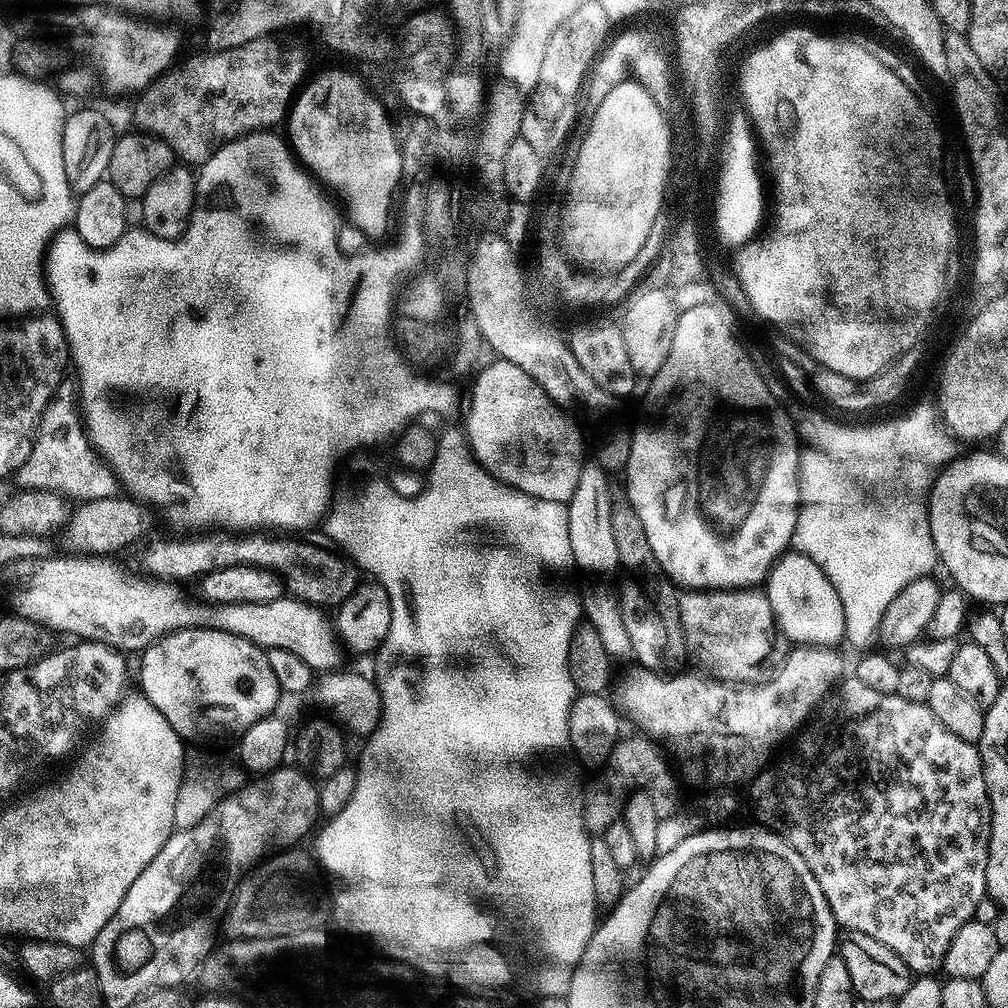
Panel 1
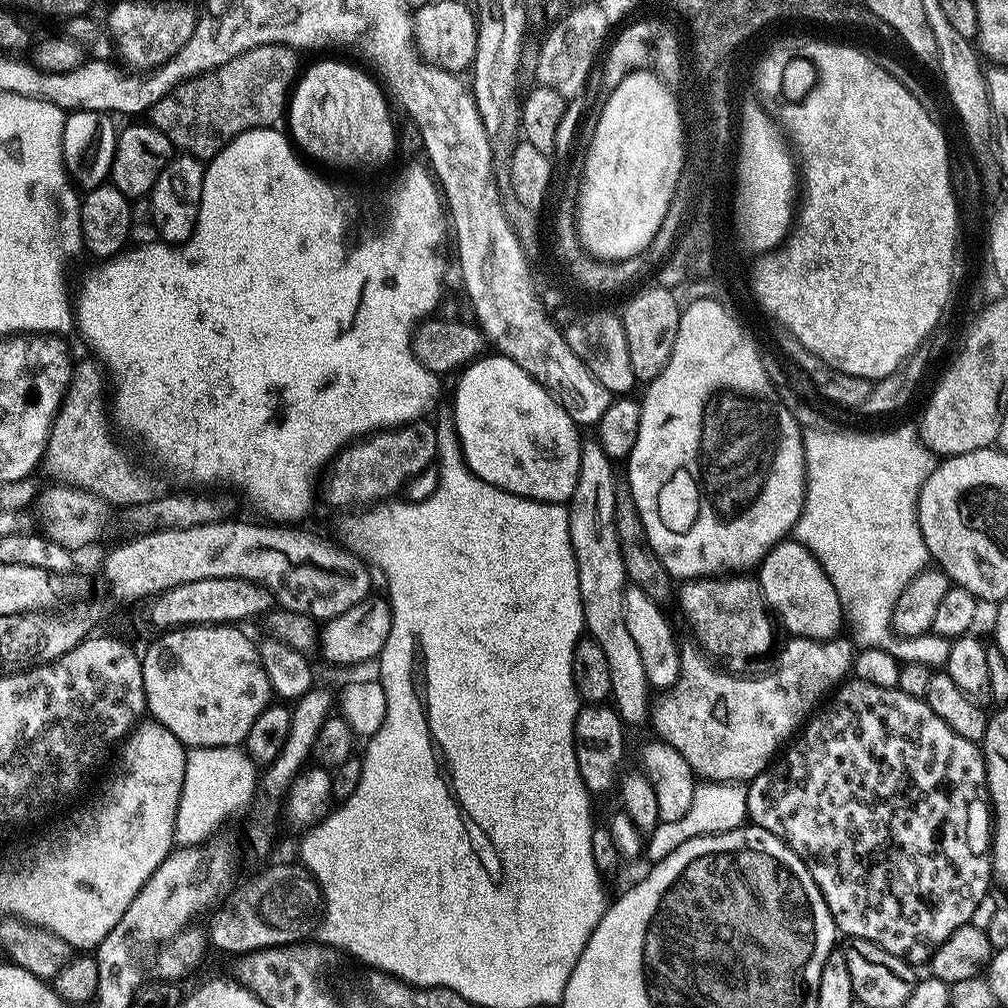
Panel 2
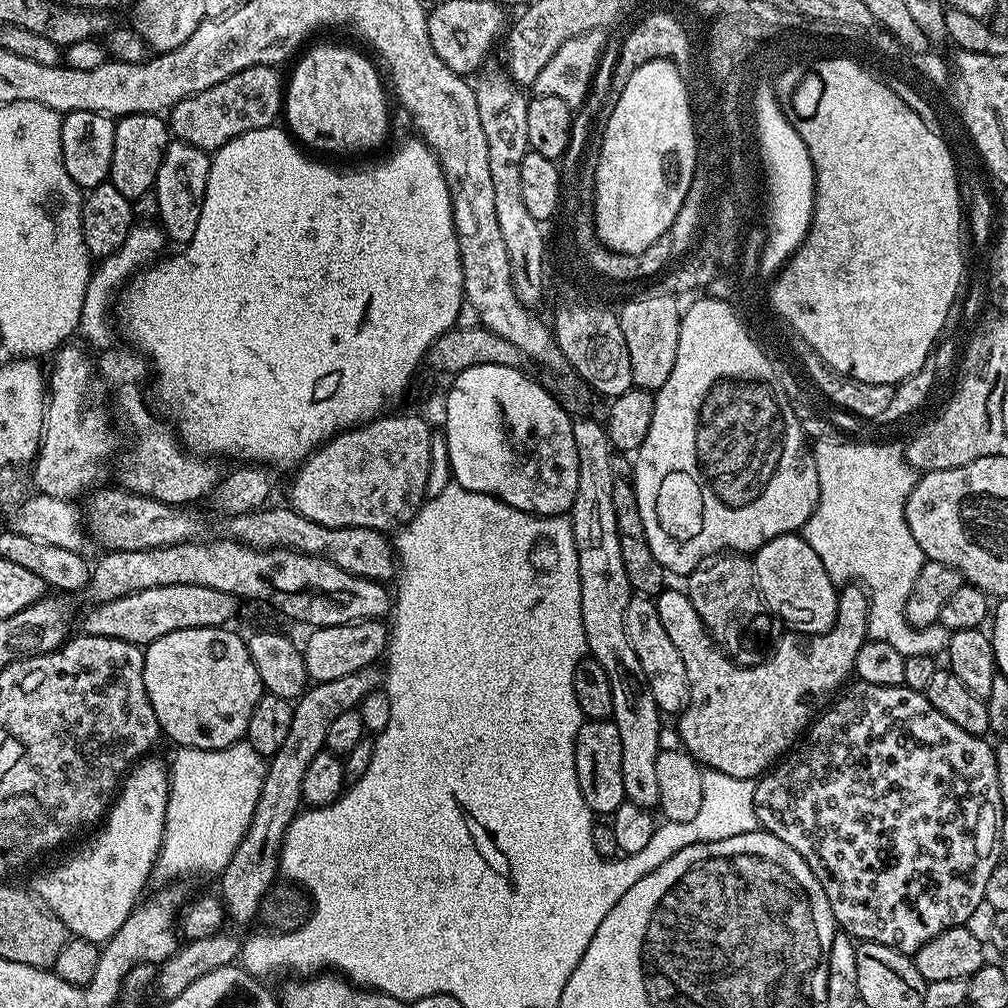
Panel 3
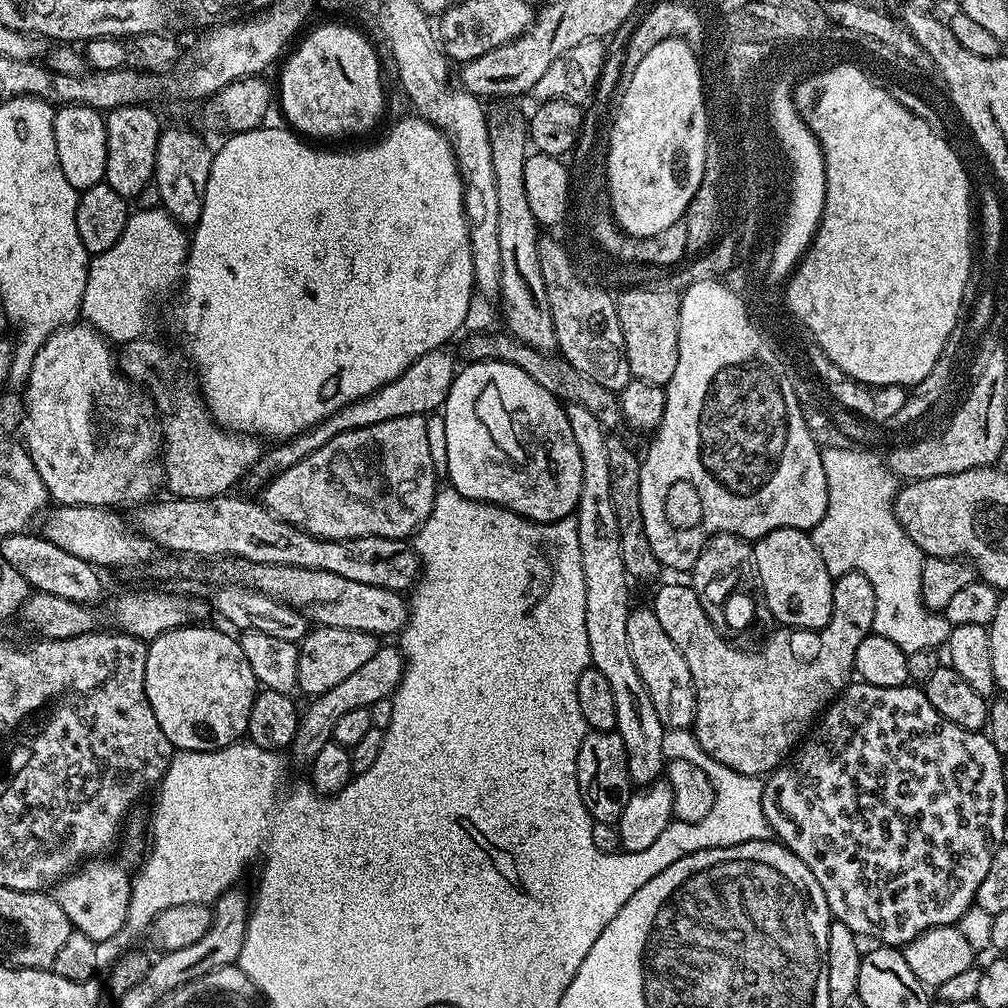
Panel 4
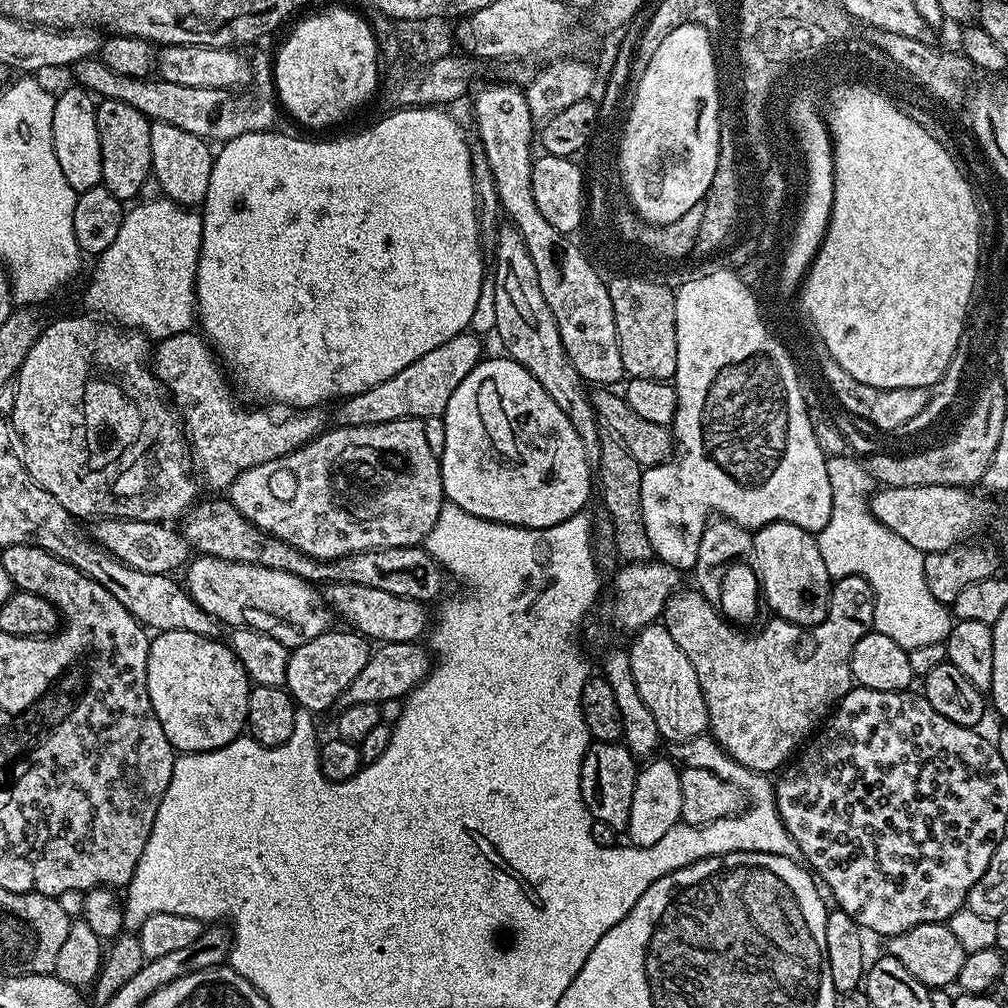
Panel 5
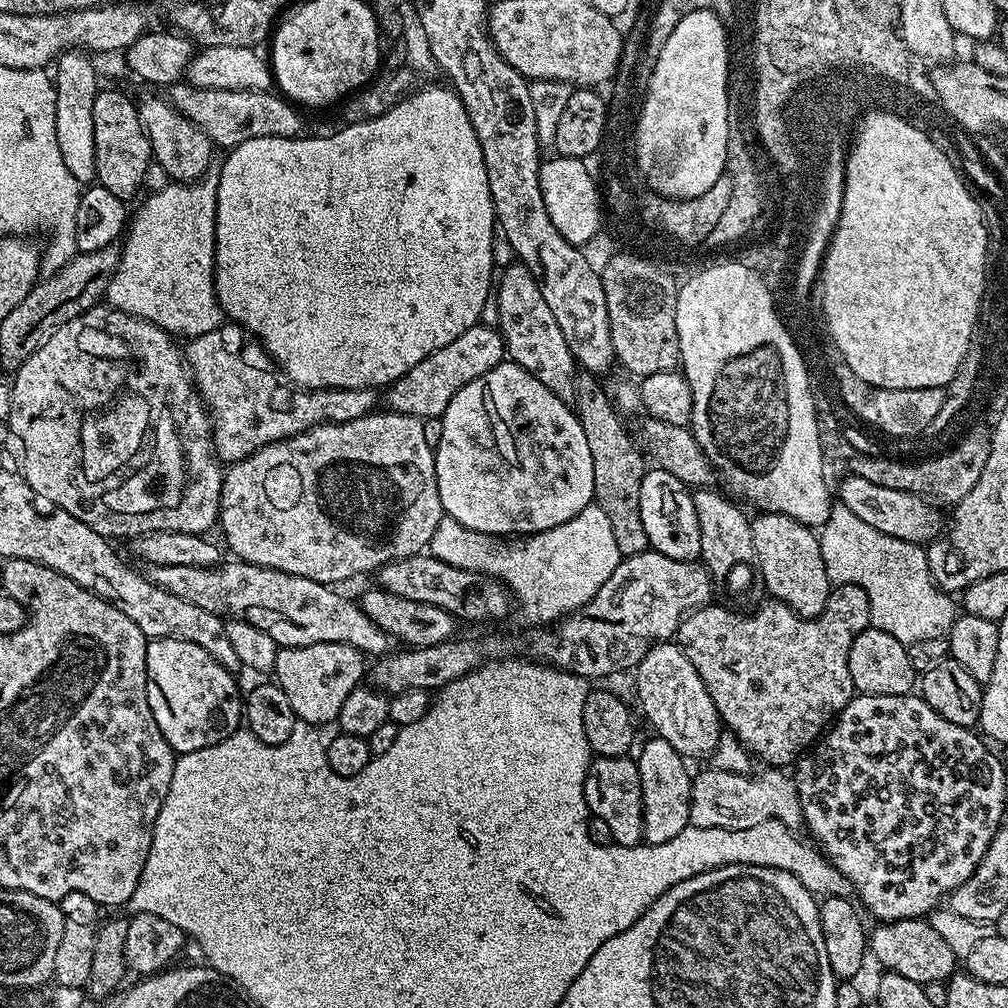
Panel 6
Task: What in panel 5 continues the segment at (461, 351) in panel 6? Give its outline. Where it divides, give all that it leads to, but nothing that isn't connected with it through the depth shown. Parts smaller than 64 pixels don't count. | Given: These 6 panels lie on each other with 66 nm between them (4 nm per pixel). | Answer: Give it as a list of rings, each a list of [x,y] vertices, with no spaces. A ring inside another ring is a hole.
[[[475,331],[460,332],[450,342],[442,342],[442,346],[434,346],[430,354],[422,354],[418,362],[410,362],[406,370],[398,370],[394,378],[386,378],[386,382],[378,382],[378,386],[370,386],[370,390],[360,392],[356,396],[349,396],[339,401],[340,409],[331,413],[330,420],[335,427],[353,428],[363,424],[381,424],[382,422],[394,422],[395,420],[429,420],[431,416],[443,416],[446,406],[450,402],[450,394],[462,386],[462,378],[474,370],[474,366],[482,359],[480,353],[480,340],[474,334]]]

